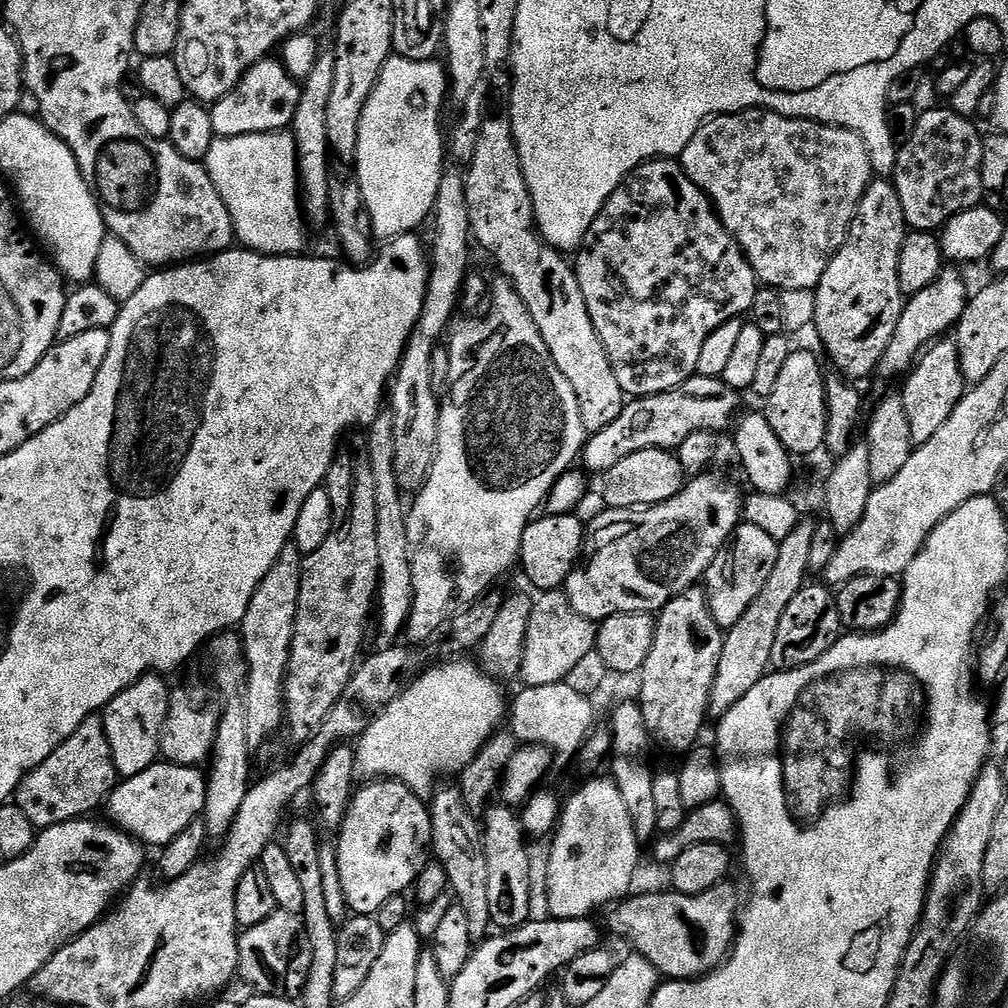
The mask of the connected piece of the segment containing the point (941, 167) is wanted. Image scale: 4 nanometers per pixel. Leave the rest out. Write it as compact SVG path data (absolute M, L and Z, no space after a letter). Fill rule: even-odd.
M948 106L923 109L910 142L899 145L894 183L911 231L939 233L954 214L962 214L983 201L984 136L972 123L969 117L959 116Z

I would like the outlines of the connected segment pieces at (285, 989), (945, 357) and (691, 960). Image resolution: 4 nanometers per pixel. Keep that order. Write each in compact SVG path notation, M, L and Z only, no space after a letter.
M274 911L266 922L250 926L239 933L238 973L239 979L245 980L252 987L253 993L261 996L282 996L296 998L304 991L310 978L312 951L310 938L304 929L301 917Z
M941 338L931 345L919 357L912 371L907 373L904 382L902 395L906 418L910 422L910 438L913 445L919 446L930 442L930 438L934 438L934 434L938 434L938 430L946 426L950 414L954 414L966 391L964 371L960 368L955 339Z
M725 882L706 890L697 896L687 896L675 890L668 892L648 892L645 896L629 895L611 909L608 916L608 928L616 936L629 940L635 951L645 956L668 980L694 980L708 975L714 968L720 967L734 947L738 935L738 908L736 912L736 892L731 883Z

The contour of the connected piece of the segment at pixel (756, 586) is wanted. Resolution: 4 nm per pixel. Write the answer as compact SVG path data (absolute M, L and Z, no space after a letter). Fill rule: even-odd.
M744 522L732 533L732 539L725 544L716 555L714 562L706 573L706 595L710 610L719 613L720 596L744 596L751 598L762 594L762 586L766 586L766 578L774 570L774 562L778 562L778 543L759 526Z

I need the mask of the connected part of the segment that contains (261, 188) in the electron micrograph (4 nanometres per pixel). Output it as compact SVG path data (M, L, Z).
M259 132L218 138L210 146L206 167L222 202L226 202L235 239L247 251L261 252L264 256L295 256L305 251L304 243L307 242L308 236L304 233L306 220L299 191L296 141L291 133Z

